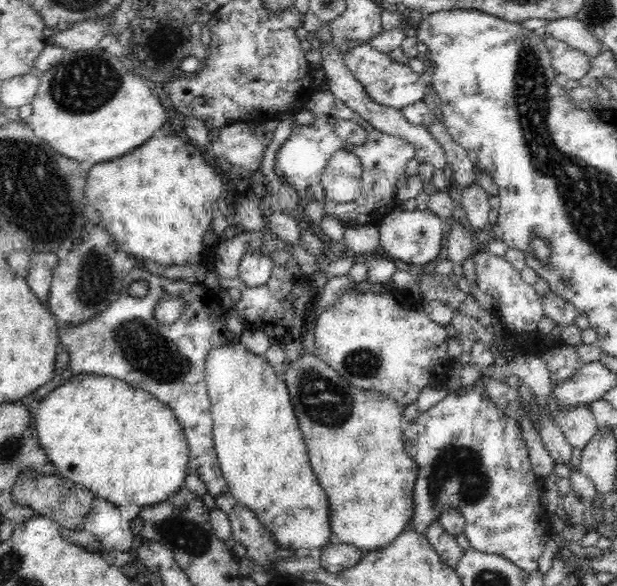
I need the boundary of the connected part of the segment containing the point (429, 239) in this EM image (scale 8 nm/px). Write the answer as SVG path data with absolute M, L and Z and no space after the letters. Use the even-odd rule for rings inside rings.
M397 209L387 214L377 226L380 229L380 246L383 246L390 258L423 266L436 262L443 248L443 231L447 230L448 223L428 211Z

